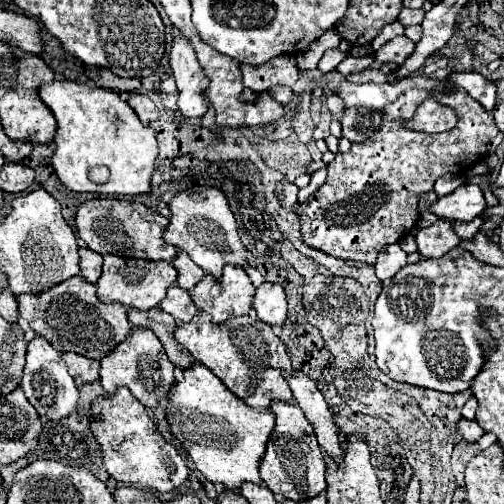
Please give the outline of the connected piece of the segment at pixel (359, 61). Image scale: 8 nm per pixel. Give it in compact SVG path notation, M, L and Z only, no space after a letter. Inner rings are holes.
M349 56L349 58L345 58L345 60L337 66L337 70L339 70L343 76L347 76L347 74L353 74L353 72L365 70L371 62L373 62L371 56L363 56L363 58L353 58L353 56Z

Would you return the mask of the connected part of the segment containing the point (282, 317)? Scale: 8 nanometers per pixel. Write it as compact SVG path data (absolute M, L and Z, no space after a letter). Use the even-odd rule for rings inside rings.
M263 282L253 294L253 310L261 322L283 326L287 320L287 300L281 284Z

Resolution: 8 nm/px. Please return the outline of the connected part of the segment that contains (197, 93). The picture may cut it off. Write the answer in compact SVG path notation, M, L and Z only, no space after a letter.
M181 34L173 38L171 46L171 68L179 88L179 112L185 118L201 118L209 102L205 98L205 90L209 86L209 78L195 58L195 50L189 40Z

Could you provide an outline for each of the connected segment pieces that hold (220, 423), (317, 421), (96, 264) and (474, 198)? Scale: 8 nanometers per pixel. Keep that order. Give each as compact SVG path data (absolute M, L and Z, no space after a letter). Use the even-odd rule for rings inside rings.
M203 364L183 370L183 380L169 390L167 422L173 436L181 442L197 470L209 480L229 490L239 490L243 482L261 484L259 462L265 452L275 418L269 410L255 410L237 398L221 380L217 380Z
M299 370L287 374L287 382L289 382L291 390L293 390L295 402L303 410L309 424L313 426L323 452L327 456L333 456L337 462L341 462L341 458L339 458L341 440L337 436L337 426L333 424L327 402L323 398L323 394L317 390L315 382L307 374L303 374Z
M79 248L79 268L81 268L81 276L87 282L97 282L97 278L101 276L101 264L103 264L103 256L89 250L89 248Z
M463 184L455 192L443 196L431 204L431 212L437 218L445 218L451 222L455 222L455 220L469 222L475 216L483 214L485 208L487 208L487 204L485 204L483 192L475 184Z

